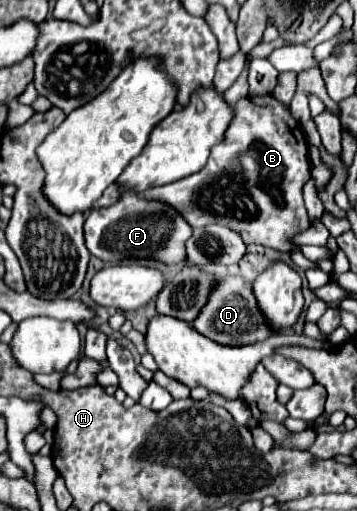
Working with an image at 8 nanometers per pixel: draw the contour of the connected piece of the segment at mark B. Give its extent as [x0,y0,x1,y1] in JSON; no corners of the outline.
[138,96,310,252]

